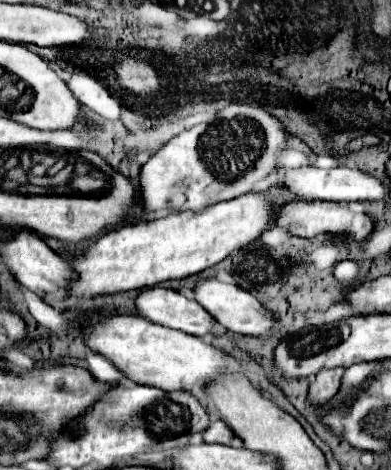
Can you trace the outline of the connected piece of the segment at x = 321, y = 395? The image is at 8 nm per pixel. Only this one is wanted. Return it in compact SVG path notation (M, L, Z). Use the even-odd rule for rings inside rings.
M334 367L334 369L322 369L318 371L316 379L310 383L310 391L308 391L308 401L314 407L326 405L340 389L340 379L344 375L344 367Z

